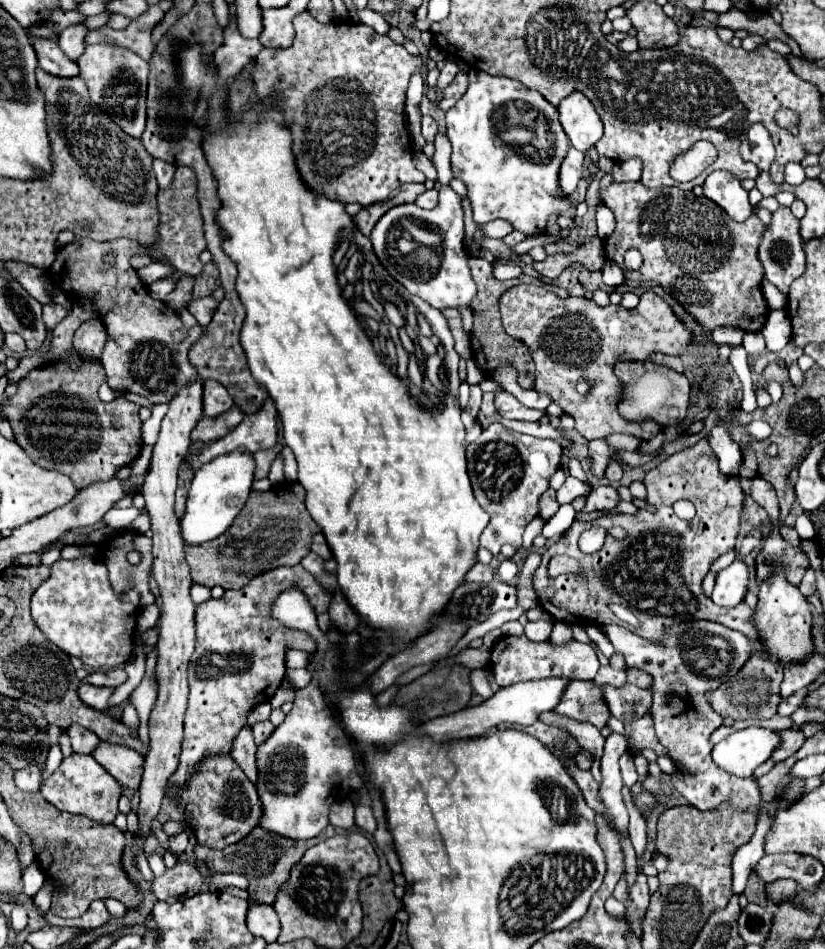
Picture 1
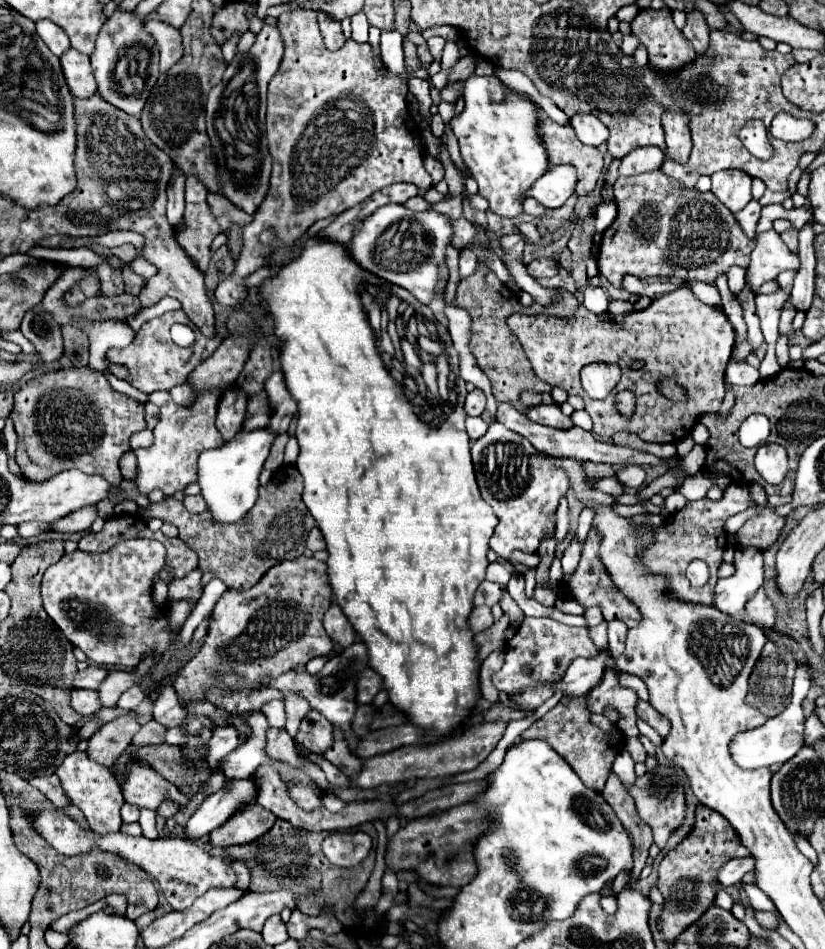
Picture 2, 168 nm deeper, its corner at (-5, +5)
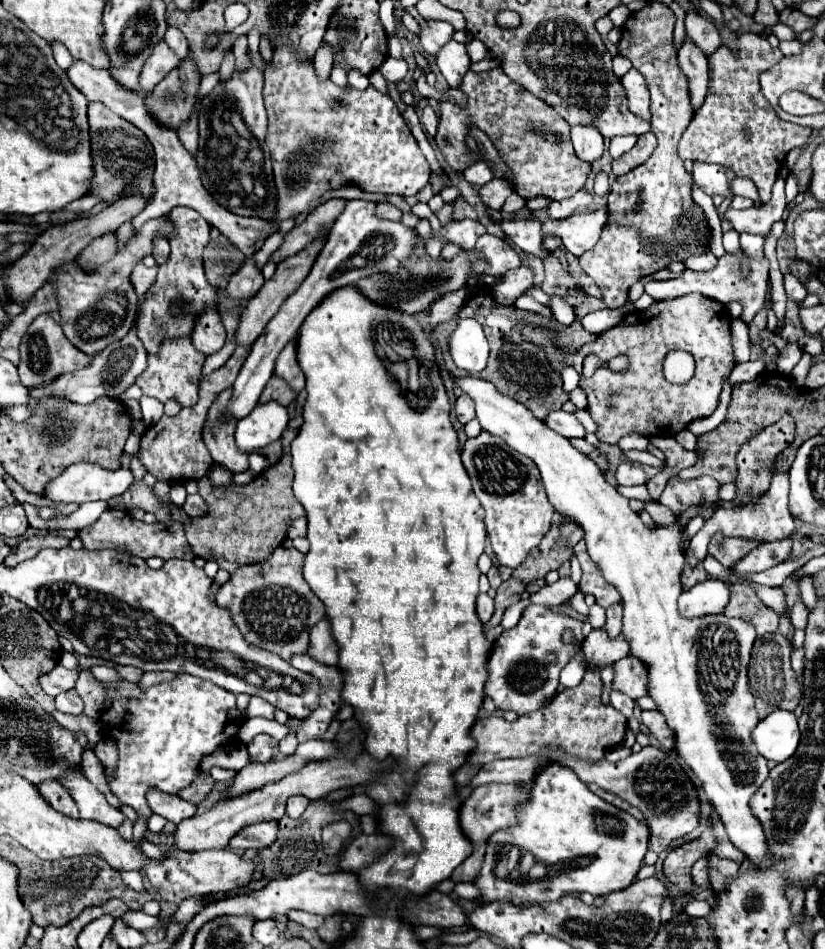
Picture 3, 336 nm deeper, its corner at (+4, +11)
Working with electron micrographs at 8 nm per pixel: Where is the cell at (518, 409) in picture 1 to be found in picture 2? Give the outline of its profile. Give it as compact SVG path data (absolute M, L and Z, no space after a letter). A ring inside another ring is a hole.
M534 405L528 407L524 411L524 415L528 419L532 419L534 423L542 423L542 425L550 425L550 427L572 427L570 417L566 417L558 405Z

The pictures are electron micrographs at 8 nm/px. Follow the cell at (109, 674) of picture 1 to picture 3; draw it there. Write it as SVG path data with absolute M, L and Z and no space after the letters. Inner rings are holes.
M57 665L55 669L51 669L43 677L39 677L39 683L41 683L41 689L49 697L57 697L57 695L69 691L75 685L77 677L79 677L79 673L75 669L65 669L65 667Z

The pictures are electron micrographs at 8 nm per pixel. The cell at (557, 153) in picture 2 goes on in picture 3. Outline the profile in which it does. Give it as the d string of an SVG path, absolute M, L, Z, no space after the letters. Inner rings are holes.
M499 67L485 73L467 71L459 89L467 95L467 105L457 107L453 103L441 103L441 121L435 137L445 161L455 173L463 173L481 159L467 147L469 125L475 125L493 141L503 163L509 167L507 177L511 179L513 189L523 199L543 195L553 201L563 201L585 185L591 165L577 159L573 153L569 125L553 107L521 89L521 85L511 81Z

